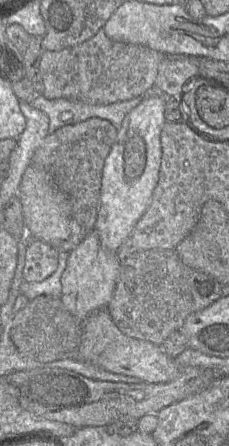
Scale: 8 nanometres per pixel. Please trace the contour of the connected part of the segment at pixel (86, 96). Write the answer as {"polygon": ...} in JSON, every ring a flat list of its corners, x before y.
{"polygon":[[99,30,90,39,61,50,43,50,39,64,44,90,42,95,47,99,67,98,93,105,107,105,133,99,155,86,158,68,165,54,147,46,113,41]]}

